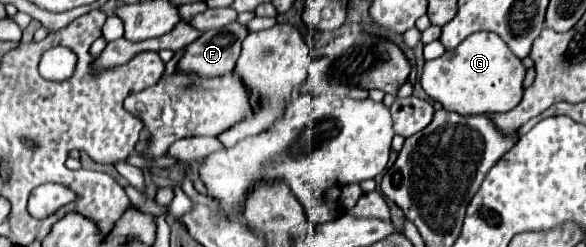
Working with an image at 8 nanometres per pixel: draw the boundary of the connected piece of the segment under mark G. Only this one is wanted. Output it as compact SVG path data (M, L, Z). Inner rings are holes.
M480 31L466 37L458 47L454 47L454 51L446 51L442 57L426 61L424 73L422 73L422 89L430 99L442 103L446 111L454 111L458 115L508 113L522 101L524 75L526 75L526 67L516 55L512 55L512 51L508 51L508 45L498 35Z

